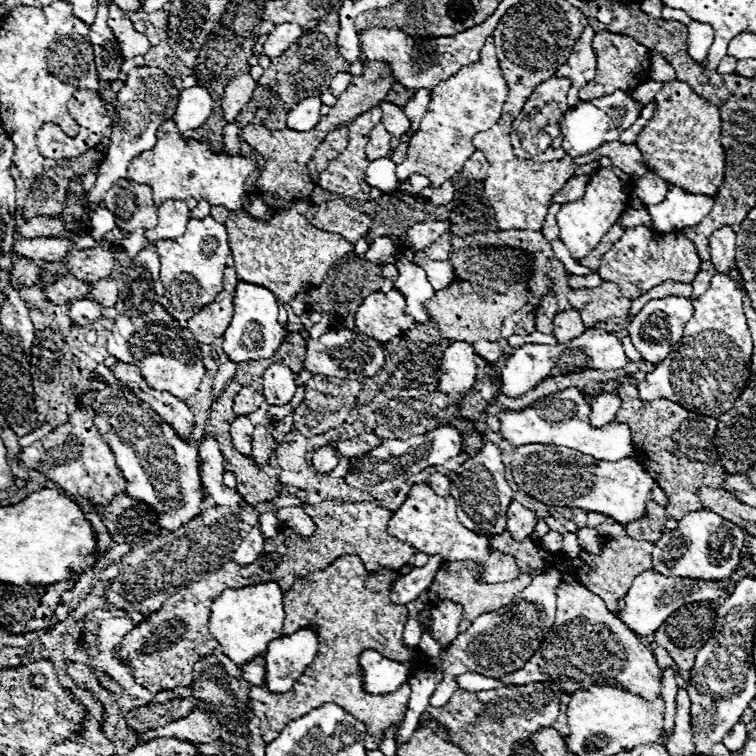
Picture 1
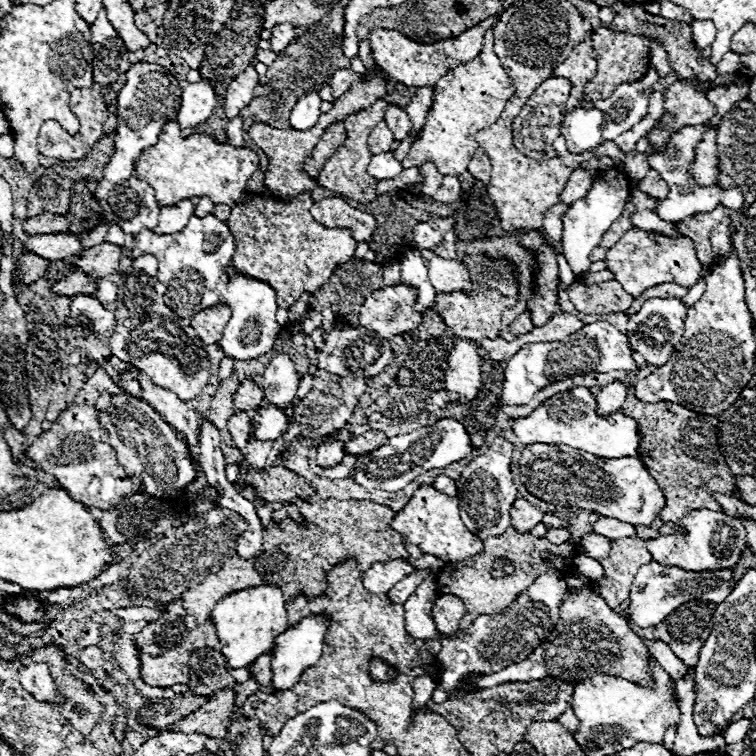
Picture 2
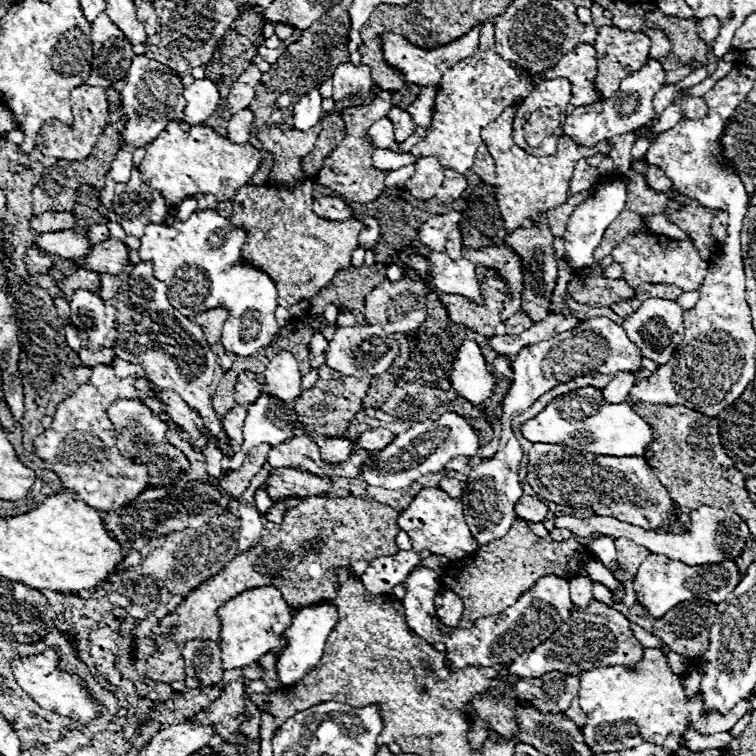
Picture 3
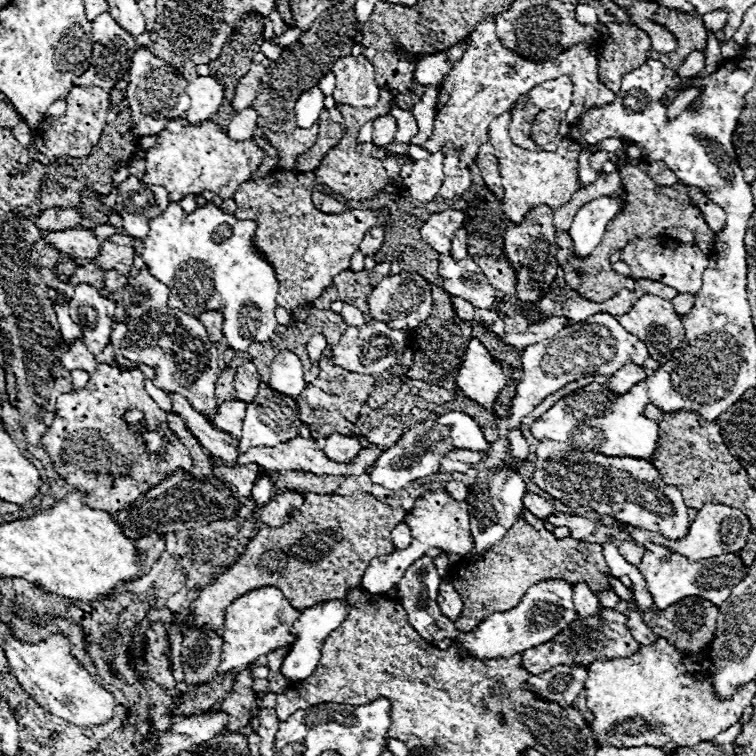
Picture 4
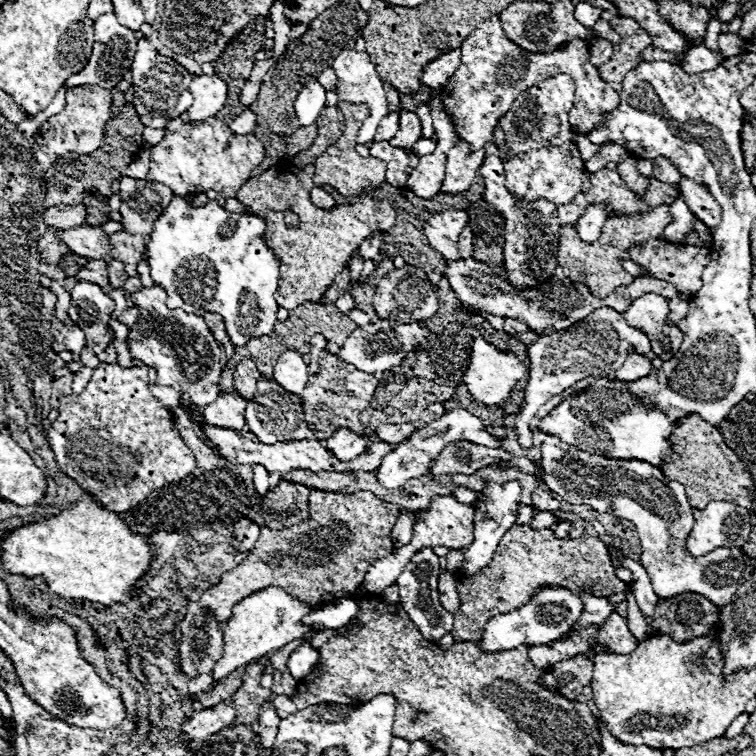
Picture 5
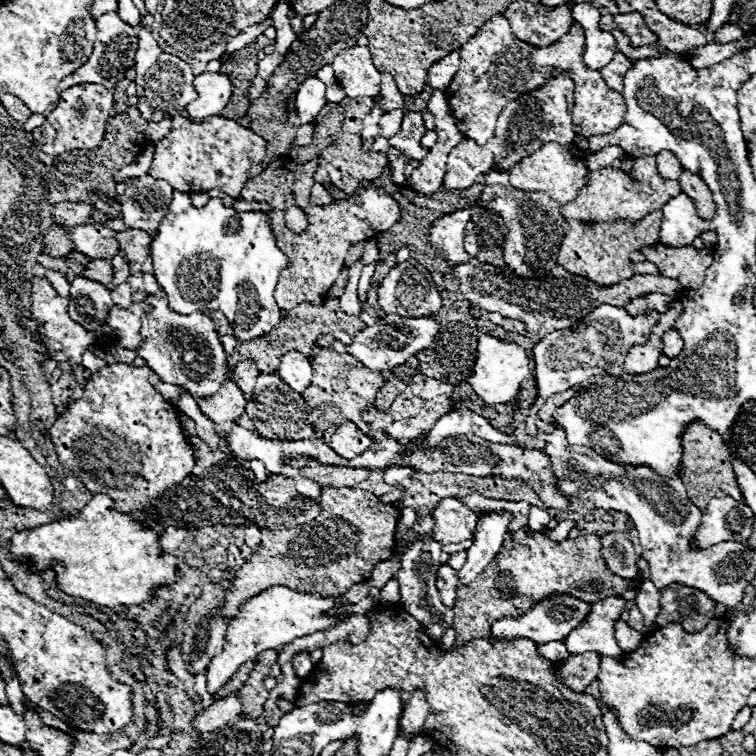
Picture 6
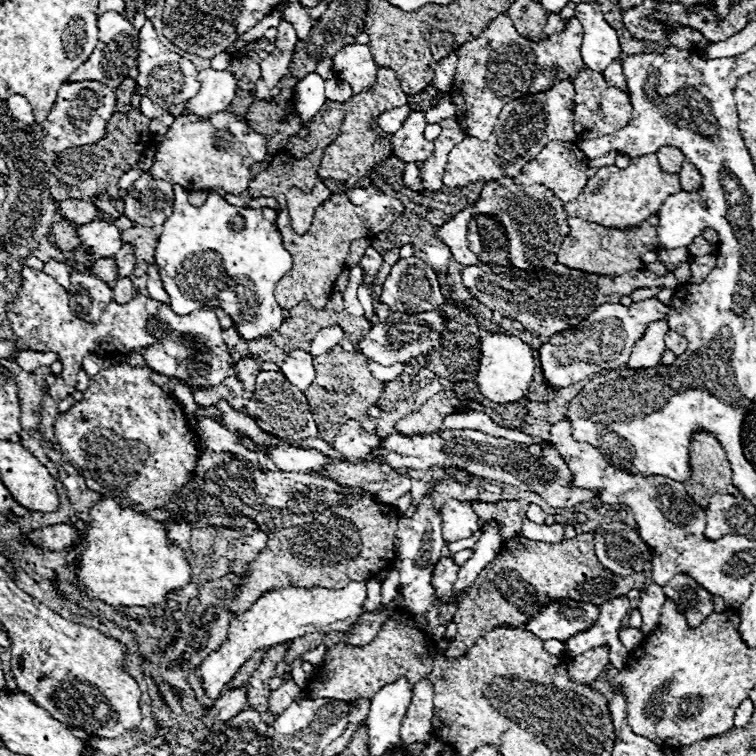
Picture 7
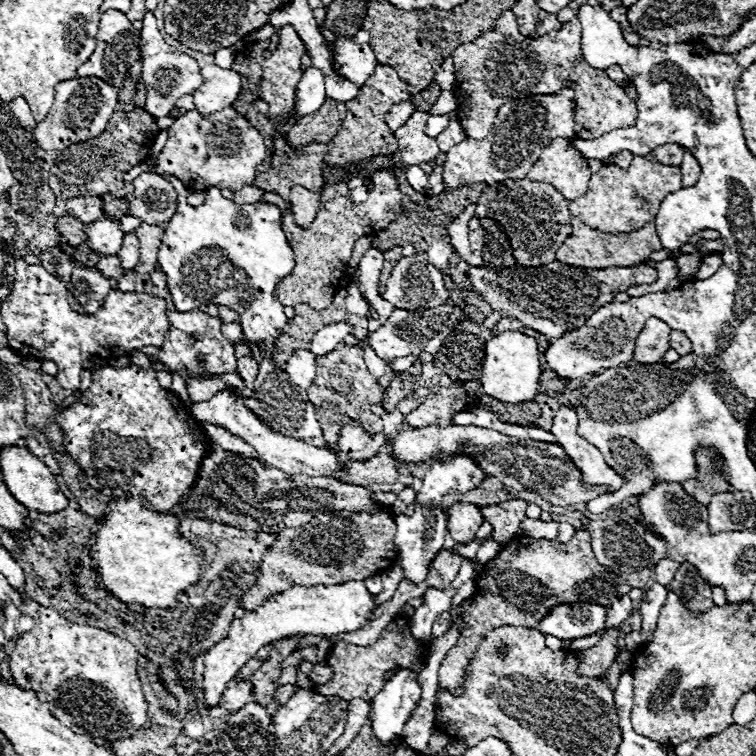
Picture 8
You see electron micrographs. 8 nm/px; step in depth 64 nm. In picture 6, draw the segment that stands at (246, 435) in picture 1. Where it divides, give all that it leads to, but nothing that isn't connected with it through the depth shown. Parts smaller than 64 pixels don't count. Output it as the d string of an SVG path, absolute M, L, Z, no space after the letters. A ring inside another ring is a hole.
M226 380L226 384L216 392L216 396L210 398L200 398L196 400L202 412L216 424L224 422L238 422L240 416L244 414L246 398L244 392L234 384L234 380Z

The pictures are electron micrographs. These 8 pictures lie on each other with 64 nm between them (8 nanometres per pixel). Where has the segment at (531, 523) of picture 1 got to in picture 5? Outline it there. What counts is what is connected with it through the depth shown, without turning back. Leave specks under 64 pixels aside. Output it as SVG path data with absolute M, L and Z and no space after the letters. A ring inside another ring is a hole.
M536 488L536 490L534 490L534 502L536 502L536 508L538 508L538 510L548 510L548 512L560 510L560 500L556 500L550 490Z

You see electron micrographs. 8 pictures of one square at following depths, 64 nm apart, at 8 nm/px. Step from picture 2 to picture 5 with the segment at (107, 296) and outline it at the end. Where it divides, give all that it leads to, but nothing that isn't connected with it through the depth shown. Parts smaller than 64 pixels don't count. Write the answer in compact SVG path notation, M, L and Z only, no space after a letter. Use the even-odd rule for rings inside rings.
M112 260L112 262L108 264L108 278L110 278L112 290L124 286L124 282L126 282L126 278L128 278L128 274L124 272L124 264L118 262L118 260Z

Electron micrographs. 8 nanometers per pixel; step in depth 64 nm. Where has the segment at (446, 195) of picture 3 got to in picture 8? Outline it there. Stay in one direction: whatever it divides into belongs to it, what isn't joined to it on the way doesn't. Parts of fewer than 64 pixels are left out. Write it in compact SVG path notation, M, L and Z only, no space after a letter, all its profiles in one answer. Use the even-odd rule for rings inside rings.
M564 88L556 94L532 94L526 98L512 100L498 110L496 122L488 138L472 140L466 138L464 142L456 144L448 156L446 164L442 166L442 176L446 188L458 188L468 184L496 184L500 180L514 180L524 178L532 164L540 158L542 150L554 138L568 138L572 140L574 132L574 90Z

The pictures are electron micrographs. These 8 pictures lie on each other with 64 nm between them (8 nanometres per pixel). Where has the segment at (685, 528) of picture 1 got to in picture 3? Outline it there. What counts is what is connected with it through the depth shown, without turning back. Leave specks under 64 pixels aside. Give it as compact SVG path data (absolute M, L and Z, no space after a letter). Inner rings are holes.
M700 506L698 510L692 510L690 514L690 526L686 532L682 534L658 534L654 530L644 530L640 526L632 526L608 516L592 516L592 518L574 518L574 516L556 516L554 518L554 526L564 526L568 528L576 538L584 538L584 536L592 536L594 532L602 532L606 536L612 538L632 538L636 540L636 544L642 544L644 548L648 548L650 552L656 554L666 554L672 560L682 560L688 566L698 566L698 564L714 564L720 562L724 558L736 558L742 554L742 548L746 544L746 540L750 538L748 526L742 520L742 516L738 516L736 512L728 512L722 508L712 508L712 506Z

